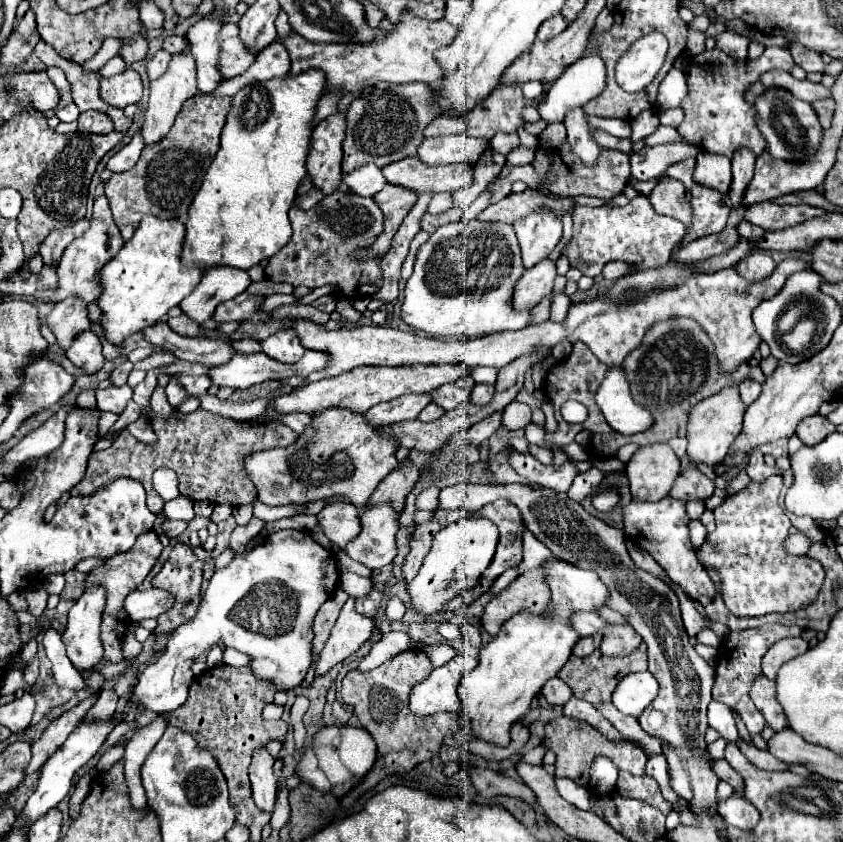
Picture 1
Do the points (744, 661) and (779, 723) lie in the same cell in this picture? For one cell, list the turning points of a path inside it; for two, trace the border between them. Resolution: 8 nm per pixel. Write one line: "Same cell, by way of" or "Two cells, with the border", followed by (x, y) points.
Two cells, with the border (762, 673), (754, 679), (749, 690), (749, 698), (754, 702), (756, 709), (763, 714), (766, 725)

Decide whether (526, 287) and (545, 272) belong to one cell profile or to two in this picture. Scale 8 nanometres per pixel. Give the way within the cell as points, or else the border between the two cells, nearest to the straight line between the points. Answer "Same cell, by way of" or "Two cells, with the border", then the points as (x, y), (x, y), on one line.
Same cell, by way of (532, 275)

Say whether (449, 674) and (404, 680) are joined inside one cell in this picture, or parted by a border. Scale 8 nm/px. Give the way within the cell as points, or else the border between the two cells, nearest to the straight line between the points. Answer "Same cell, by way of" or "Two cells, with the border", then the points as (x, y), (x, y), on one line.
Two cells, with the border (434, 669), (424, 682), (417, 684), (411, 690), (409, 704), (411, 712), (419, 716), (430, 716), (439, 712), (458, 713)

